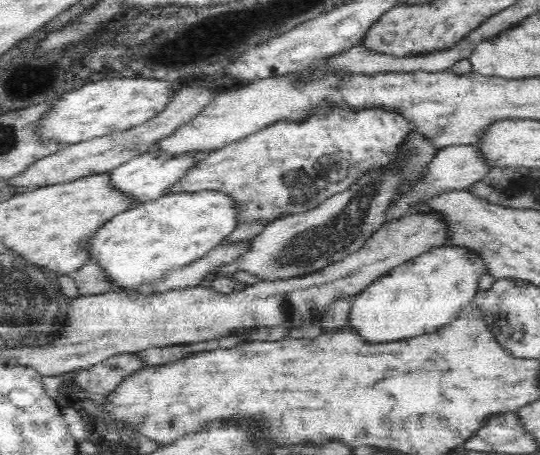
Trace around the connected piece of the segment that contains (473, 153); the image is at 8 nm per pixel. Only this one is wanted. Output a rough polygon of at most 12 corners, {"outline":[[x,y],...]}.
{"outline":[[480,145],[438,150],[409,200],[388,208],[406,216],[410,201],[470,187],[496,166]]}

